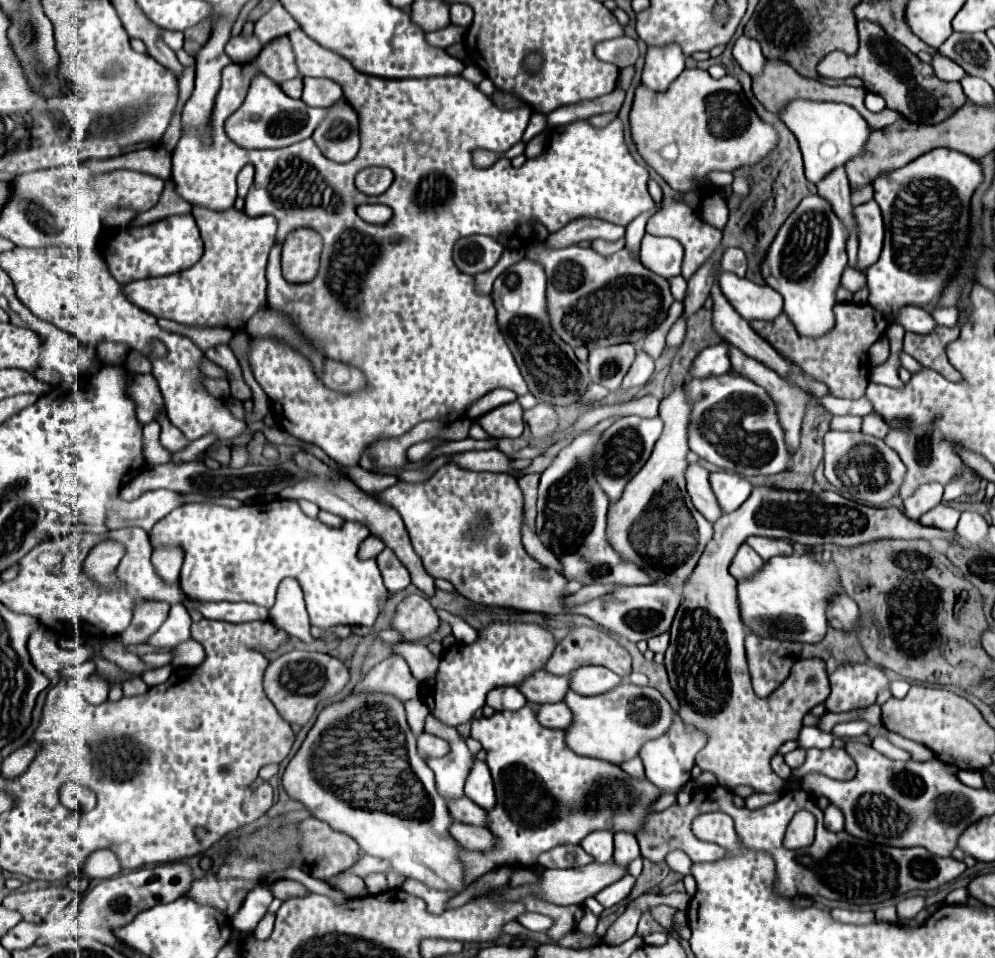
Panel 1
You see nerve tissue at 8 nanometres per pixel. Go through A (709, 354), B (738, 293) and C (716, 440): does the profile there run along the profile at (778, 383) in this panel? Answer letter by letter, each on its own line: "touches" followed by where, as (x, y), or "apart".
A: touches (727, 355)
B: apart
C: touches (775, 408)

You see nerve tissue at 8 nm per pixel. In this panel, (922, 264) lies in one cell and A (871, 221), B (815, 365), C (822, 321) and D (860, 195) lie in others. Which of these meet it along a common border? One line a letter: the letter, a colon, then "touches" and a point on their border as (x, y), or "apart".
A: touches (884, 233)
B: touches (878, 311)
C: apart
D: touches (872, 191)

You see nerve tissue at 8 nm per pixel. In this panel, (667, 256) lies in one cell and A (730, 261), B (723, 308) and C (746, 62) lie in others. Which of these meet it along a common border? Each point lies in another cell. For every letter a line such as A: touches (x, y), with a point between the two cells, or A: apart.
A: apart
B: apart
C: apart

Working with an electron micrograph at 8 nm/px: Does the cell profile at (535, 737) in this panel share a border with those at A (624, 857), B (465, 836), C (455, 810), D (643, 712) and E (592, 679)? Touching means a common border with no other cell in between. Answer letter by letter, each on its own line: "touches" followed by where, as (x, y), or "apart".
A: touches (624, 831)
B: touches (482, 851)
C: touches (486, 818)
D: touches (586, 756)
E: apart

